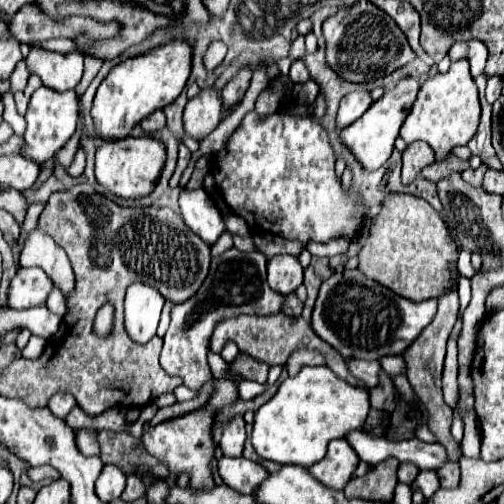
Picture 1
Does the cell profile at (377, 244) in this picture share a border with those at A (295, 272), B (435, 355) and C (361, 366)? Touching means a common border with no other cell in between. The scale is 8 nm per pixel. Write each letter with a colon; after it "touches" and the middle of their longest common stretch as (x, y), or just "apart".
A: apart
B: touches (446, 292)
C: apart

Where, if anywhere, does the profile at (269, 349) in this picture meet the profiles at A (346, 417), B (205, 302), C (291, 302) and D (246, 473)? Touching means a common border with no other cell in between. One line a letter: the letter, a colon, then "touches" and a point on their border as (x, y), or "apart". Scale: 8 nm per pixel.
A: touches (342, 378)
B: touches (238, 316)
C: touches (290, 315)
D: apart

